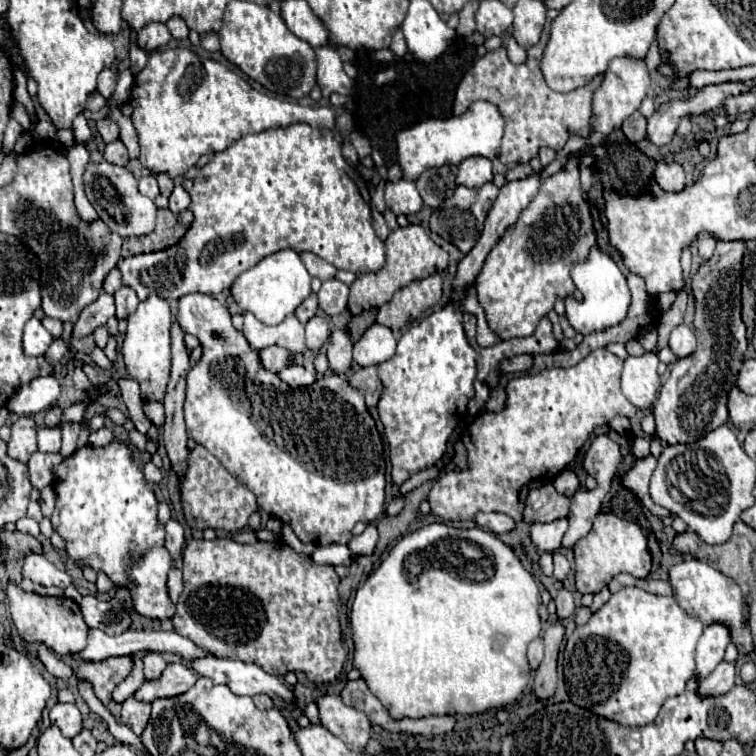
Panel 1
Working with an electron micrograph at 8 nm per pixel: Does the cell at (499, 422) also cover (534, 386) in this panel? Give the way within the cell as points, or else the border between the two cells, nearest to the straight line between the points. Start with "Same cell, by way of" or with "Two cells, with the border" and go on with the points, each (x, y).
Same cell, by way of (509, 426), (541, 396)

